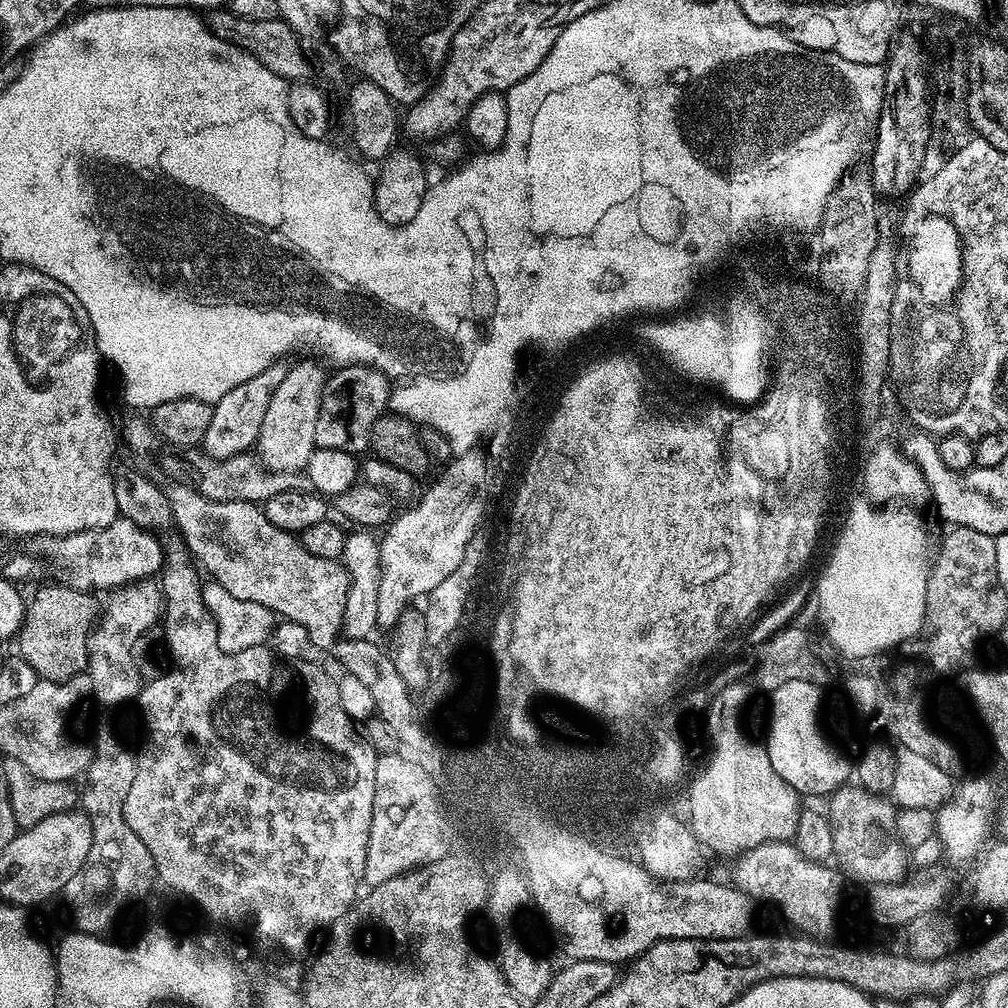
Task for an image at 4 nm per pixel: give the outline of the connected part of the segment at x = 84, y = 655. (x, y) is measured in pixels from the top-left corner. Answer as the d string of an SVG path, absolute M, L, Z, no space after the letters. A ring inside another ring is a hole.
M48 584L45 588L40 588L33 594L32 600L27 601L26 613L24 616L24 623L22 629L18 634L18 641L20 640L20 648L18 648L19 655L24 657L26 662L30 662L30 666L34 666L37 677L42 680L68 680L71 676L78 675L80 673L87 673L88 670L88 657L90 655L90 641L94 635L94 625L98 620L98 612L96 616L96 600L97 598L91 591L84 591L82 589L76 589L71 586L65 586L63 588L60 584Z

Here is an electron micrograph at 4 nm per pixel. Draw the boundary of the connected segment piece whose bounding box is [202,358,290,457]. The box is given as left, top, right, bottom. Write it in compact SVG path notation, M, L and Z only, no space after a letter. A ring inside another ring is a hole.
M287 359L275 360L270 366L266 366L266 370L262 370L262 374L254 374L250 382L234 386L230 394L222 394L222 398L211 405L208 426L202 441L203 451L209 454L223 454L225 457L249 451L260 439L262 418L266 418L270 398L274 398L274 392L286 378L289 367Z

